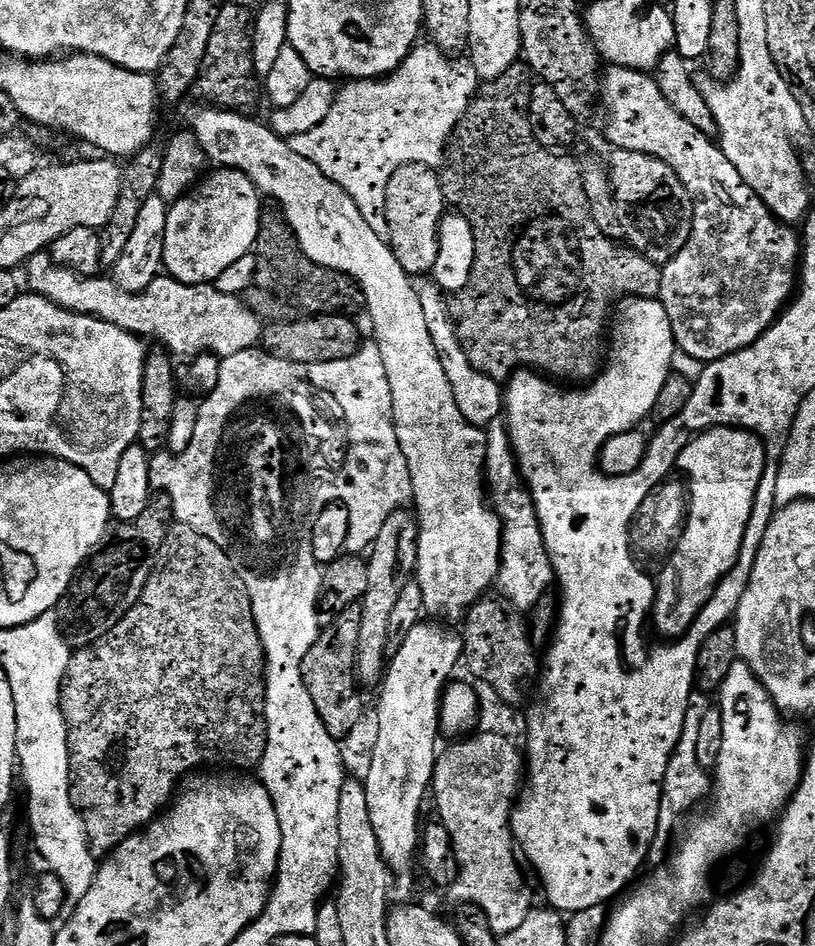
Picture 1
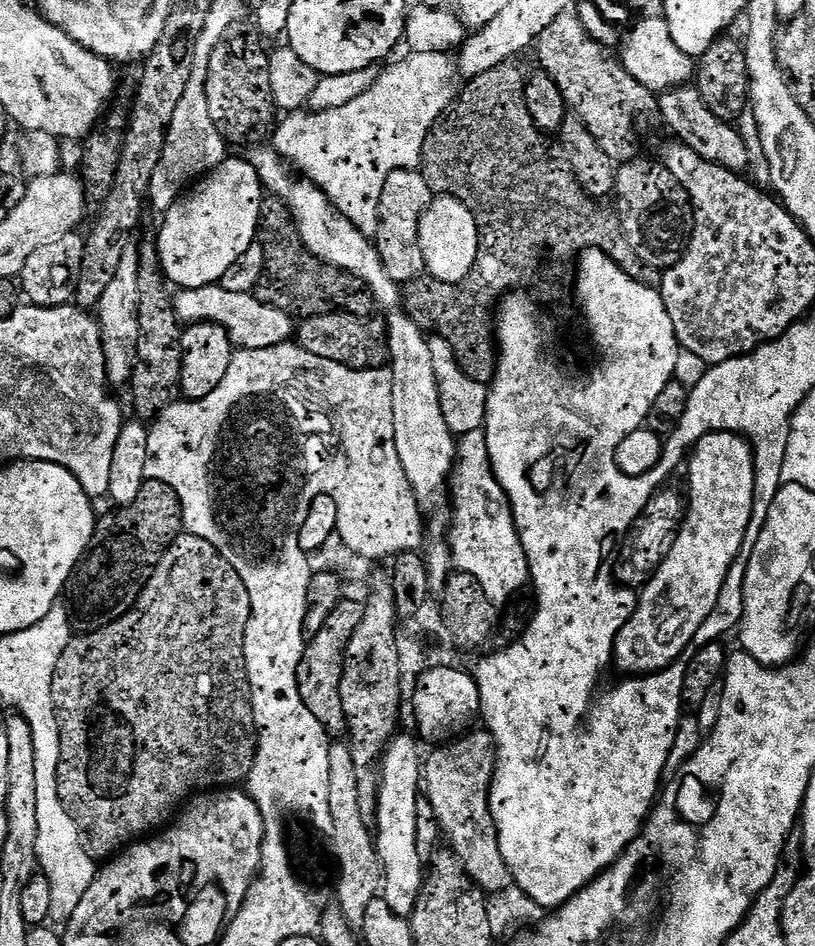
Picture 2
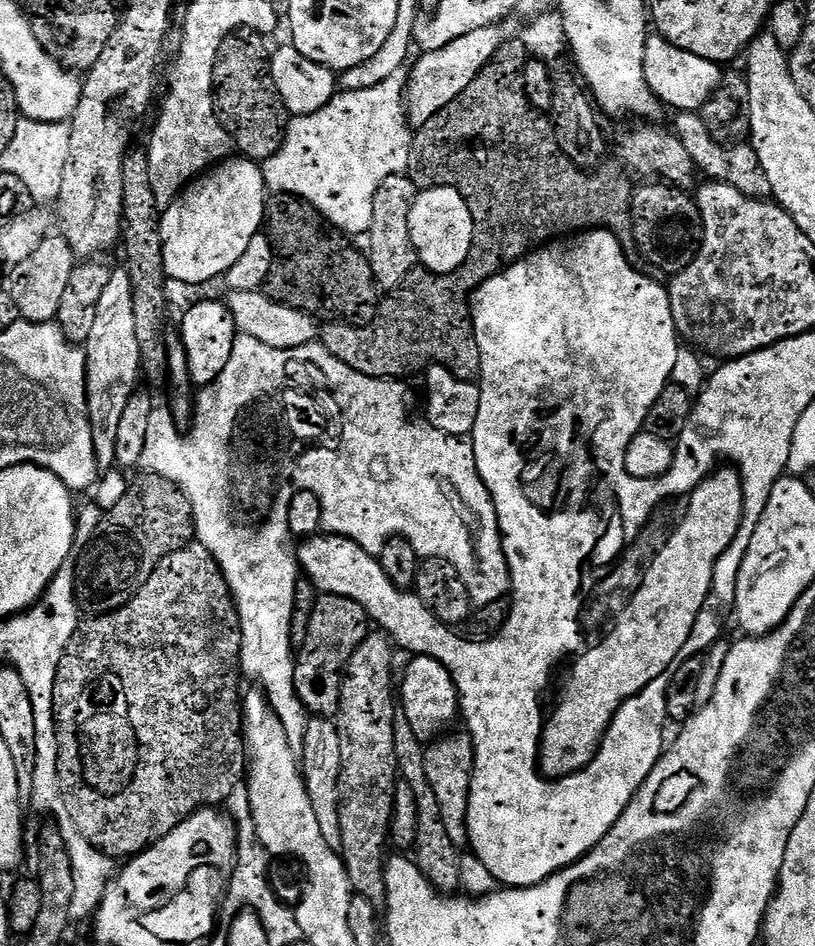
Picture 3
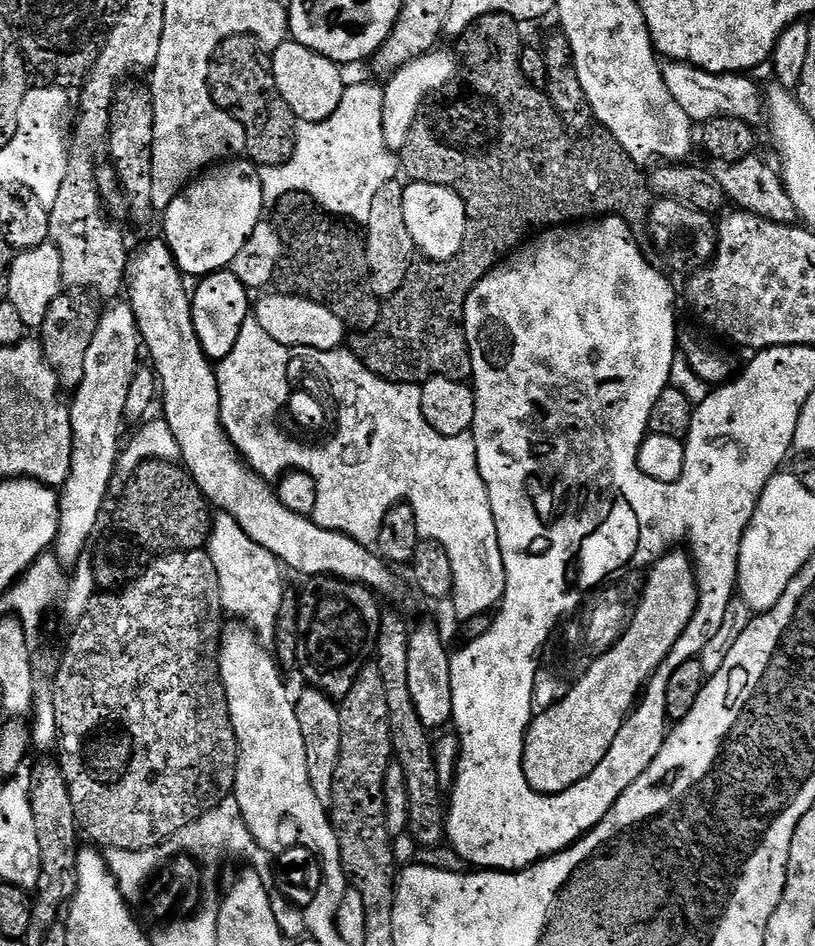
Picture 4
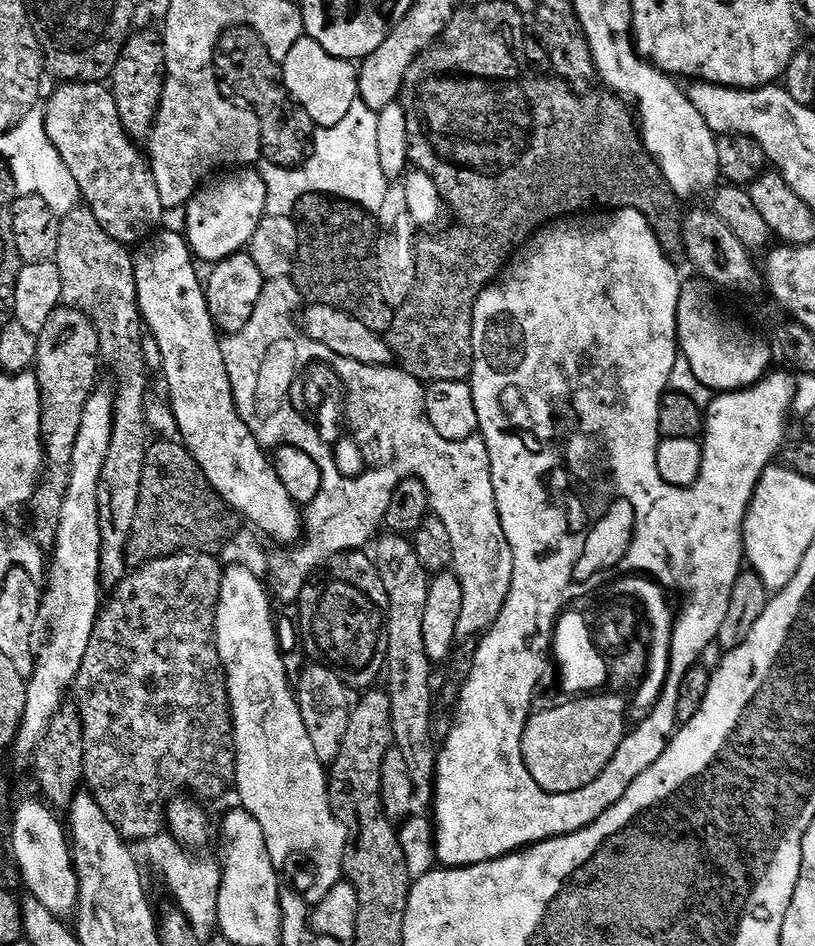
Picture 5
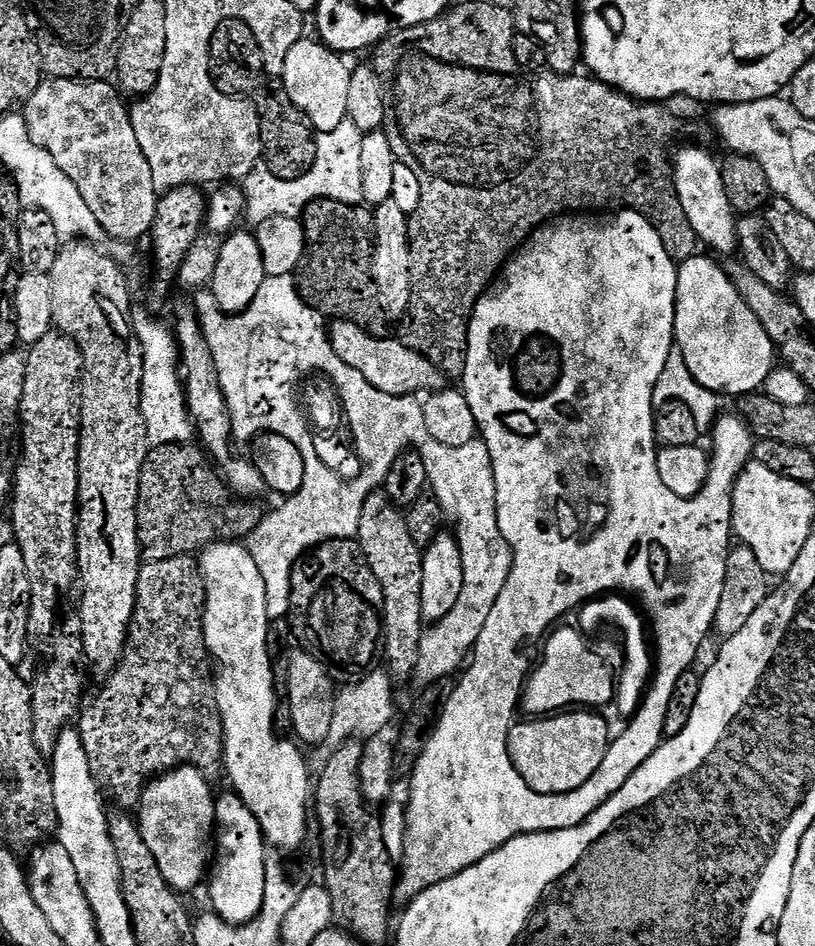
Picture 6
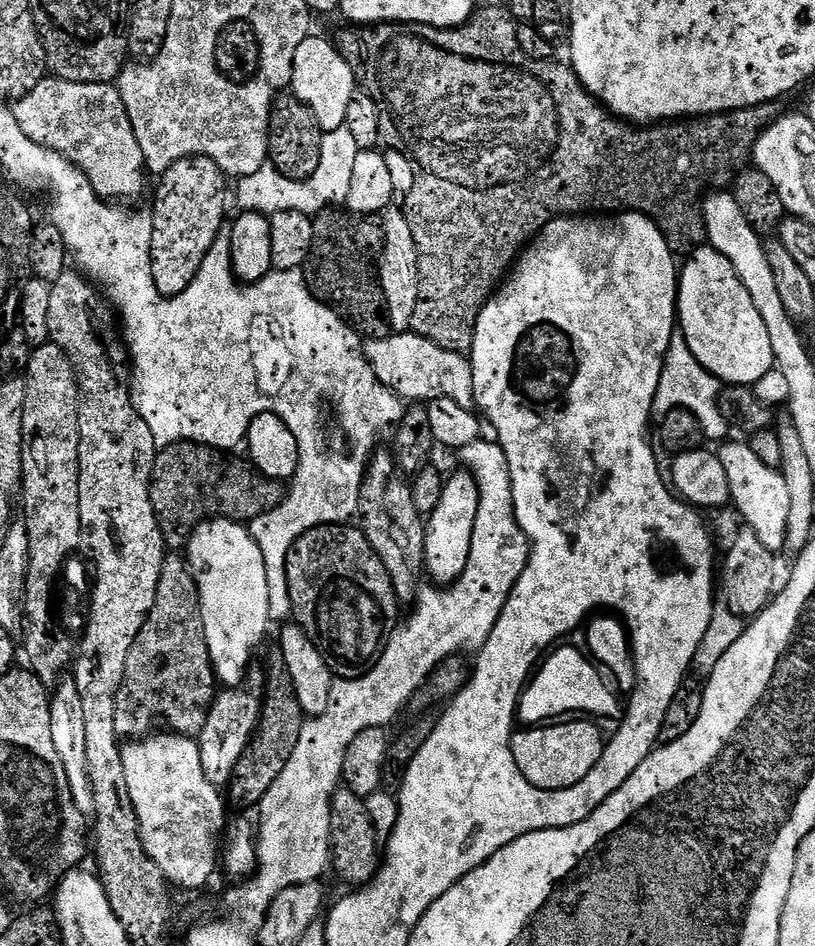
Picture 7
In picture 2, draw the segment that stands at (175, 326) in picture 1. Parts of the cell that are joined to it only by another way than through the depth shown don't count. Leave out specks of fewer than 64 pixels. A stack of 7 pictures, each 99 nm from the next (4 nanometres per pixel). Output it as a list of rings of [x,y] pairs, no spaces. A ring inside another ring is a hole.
[[[219,284],[186,288],[174,296],[176,317],[185,325],[221,324],[237,349],[266,350],[270,346],[289,343],[294,336],[294,320],[282,310],[274,310],[253,293],[233,294]]]

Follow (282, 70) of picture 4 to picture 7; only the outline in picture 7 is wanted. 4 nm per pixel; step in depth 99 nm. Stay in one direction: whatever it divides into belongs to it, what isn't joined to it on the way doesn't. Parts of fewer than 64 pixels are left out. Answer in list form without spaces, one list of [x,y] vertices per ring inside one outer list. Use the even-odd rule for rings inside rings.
[[[309,34],[302,46],[298,46],[298,54],[294,54],[290,92],[313,112],[320,127],[327,133],[344,126],[350,98],[358,91],[358,77],[344,61],[335,43],[331,39],[323,40],[316,35]]]

